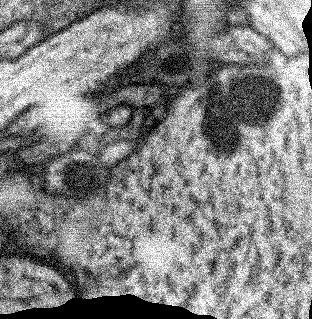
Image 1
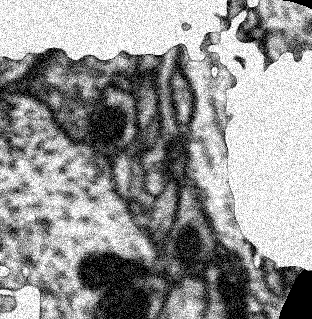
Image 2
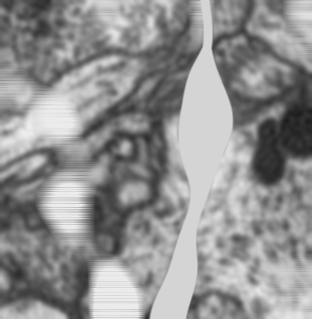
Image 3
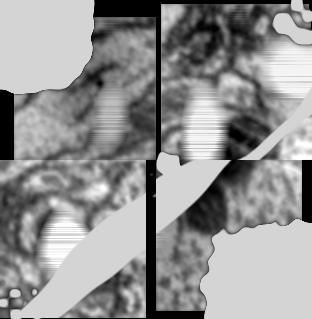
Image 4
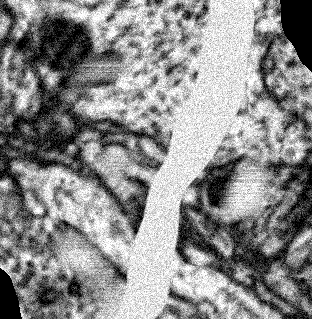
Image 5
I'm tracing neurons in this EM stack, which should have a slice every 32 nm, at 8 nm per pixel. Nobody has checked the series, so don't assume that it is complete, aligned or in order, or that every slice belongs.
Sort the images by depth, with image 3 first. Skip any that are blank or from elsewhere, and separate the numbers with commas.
3, 5, 1, 2, 4

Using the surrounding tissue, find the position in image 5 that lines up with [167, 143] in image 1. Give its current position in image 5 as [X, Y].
[129, 108]

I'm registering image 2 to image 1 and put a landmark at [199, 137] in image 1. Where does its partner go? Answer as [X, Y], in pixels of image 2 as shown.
[106, 250]

